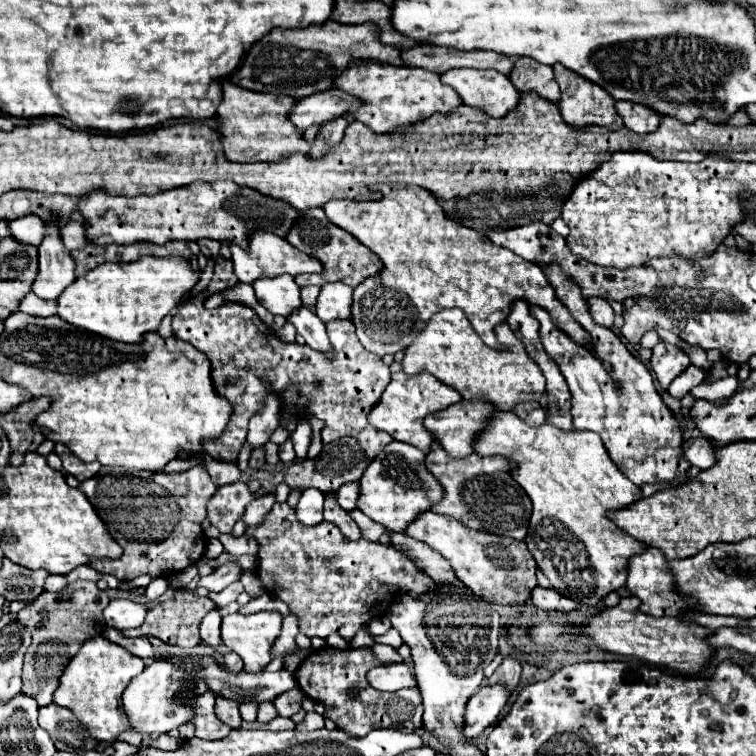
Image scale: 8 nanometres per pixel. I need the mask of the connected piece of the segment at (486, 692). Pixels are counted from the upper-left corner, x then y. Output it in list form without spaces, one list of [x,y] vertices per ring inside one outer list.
[[[502,684],[494,686],[482,686],[468,702],[466,706],[466,726],[464,734],[468,738],[480,736],[488,726],[494,726],[498,722],[500,712],[504,710],[506,702],[510,700],[510,690]]]

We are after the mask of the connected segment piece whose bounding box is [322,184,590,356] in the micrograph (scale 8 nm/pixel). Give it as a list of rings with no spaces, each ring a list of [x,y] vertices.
[[[412,184],[406,186],[406,190],[384,186],[384,198],[378,202],[354,204],[350,200],[330,200],[322,206],[330,222],[354,234],[364,246],[376,252],[384,264],[380,276],[372,276],[354,288],[352,322],[366,350],[378,356],[404,350],[414,342],[418,332],[424,330],[428,320],[444,308],[464,310],[484,344],[502,350],[496,342],[494,328],[506,322],[516,300],[526,300],[532,306],[548,310],[552,322],[562,332],[580,346],[590,346],[590,334],[586,334],[570,316],[568,308],[558,302],[542,268],[492,244],[482,232],[446,218],[428,190]]]

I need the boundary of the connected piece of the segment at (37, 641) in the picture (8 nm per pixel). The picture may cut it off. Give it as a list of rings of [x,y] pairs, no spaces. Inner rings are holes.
[[[78,580],[60,592],[44,592],[32,606],[18,612],[18,622],[26,624],[32,632],[32,644],[26,652],[22,668],[22,692],[26,696],[32,696],[40,706],[48,706],[52,702],[52,694],[58,688],[58,678],[68,666],[70,658],[88,638],[104,632],[106,624],[102,612],[108,602],[108,594],[100,590],[96,582]]]

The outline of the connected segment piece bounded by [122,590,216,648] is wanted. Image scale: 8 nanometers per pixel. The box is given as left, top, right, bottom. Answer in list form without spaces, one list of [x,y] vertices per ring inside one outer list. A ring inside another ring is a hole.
[[[180,590],[180,592],[176,592],[176,596],[172,600],[160,602],[152,610],[148,610],[146,622],[140,628],[124,630],[122,634],[130,636],[130,638],[134,638],[134,636],[154,636],[154,638],[160,638],[166,644],[192,648],[192,646],[202,642],[200,640],[200,622],[214,608],[216,608],[216,604],[210,598],[200,598],[192,590]]]

